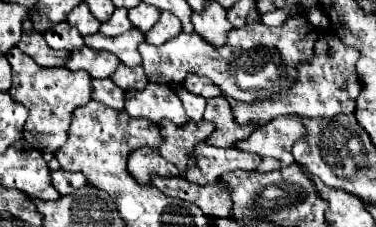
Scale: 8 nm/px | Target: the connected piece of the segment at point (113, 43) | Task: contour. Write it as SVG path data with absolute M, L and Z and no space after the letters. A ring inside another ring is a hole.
M131 29L131 31L117 35L117 37L107 37L103 33L95 33L95 35L85 35L83 39L85 39L85 45L89 49L107 51L107 53L115 55L127 67L141 65L141 55L137 51L137 45L141 41L145 41L145 37L139 29Z

